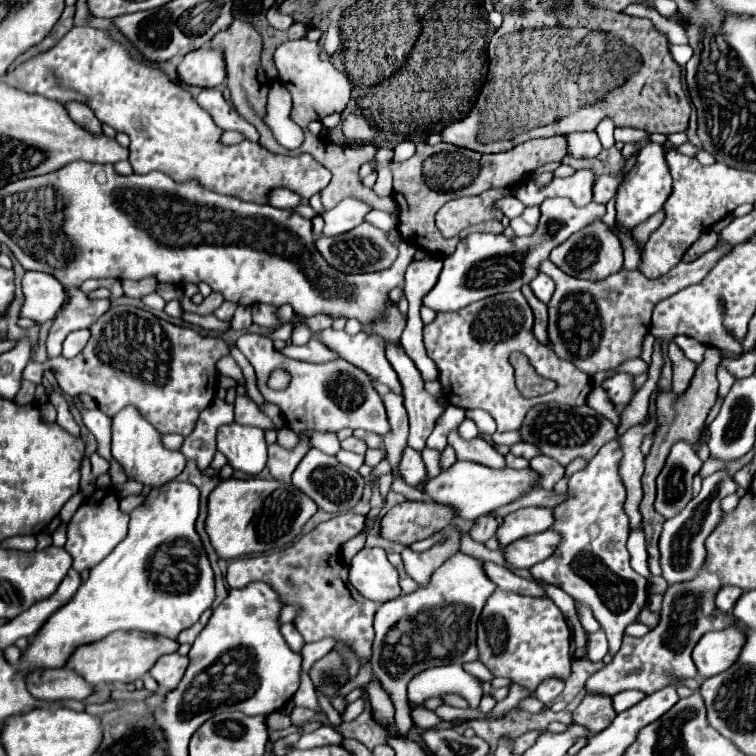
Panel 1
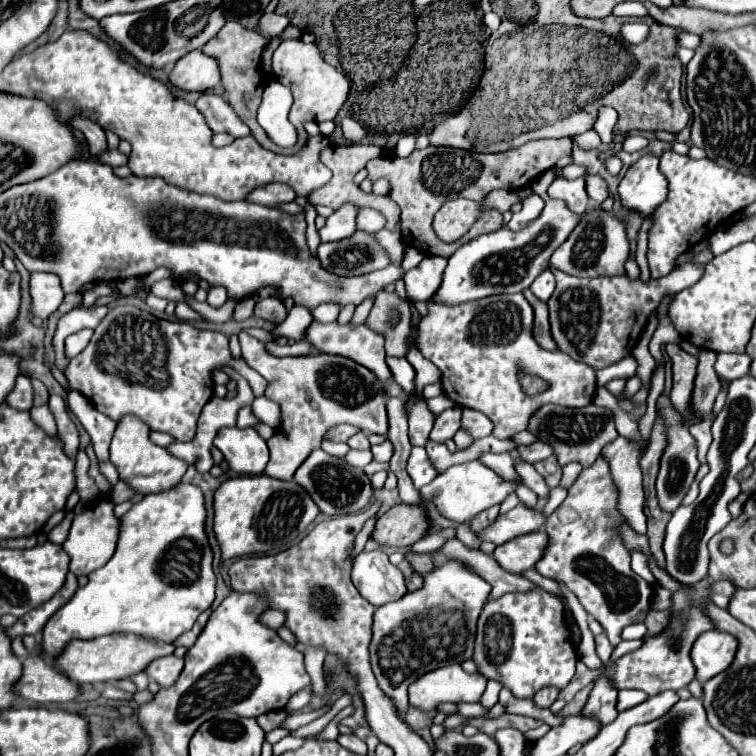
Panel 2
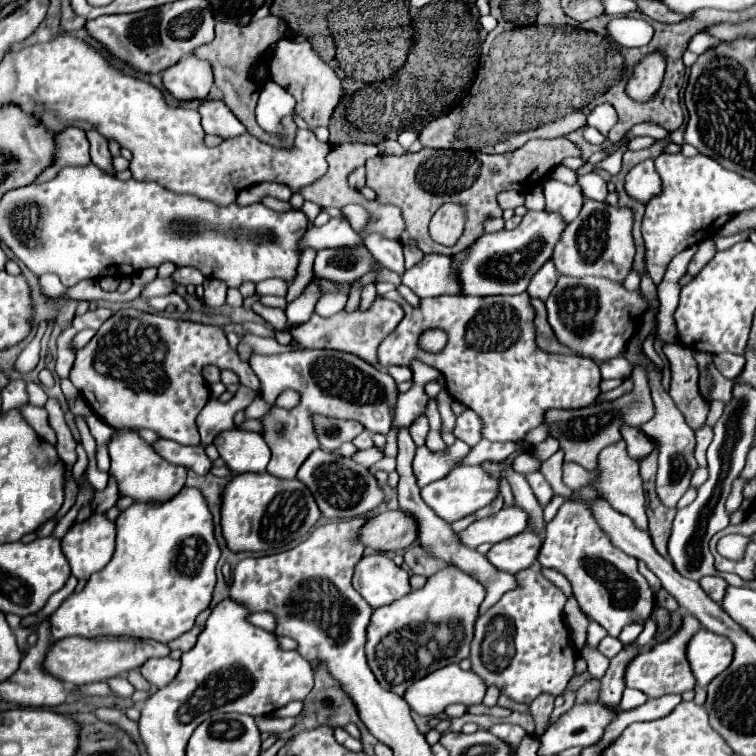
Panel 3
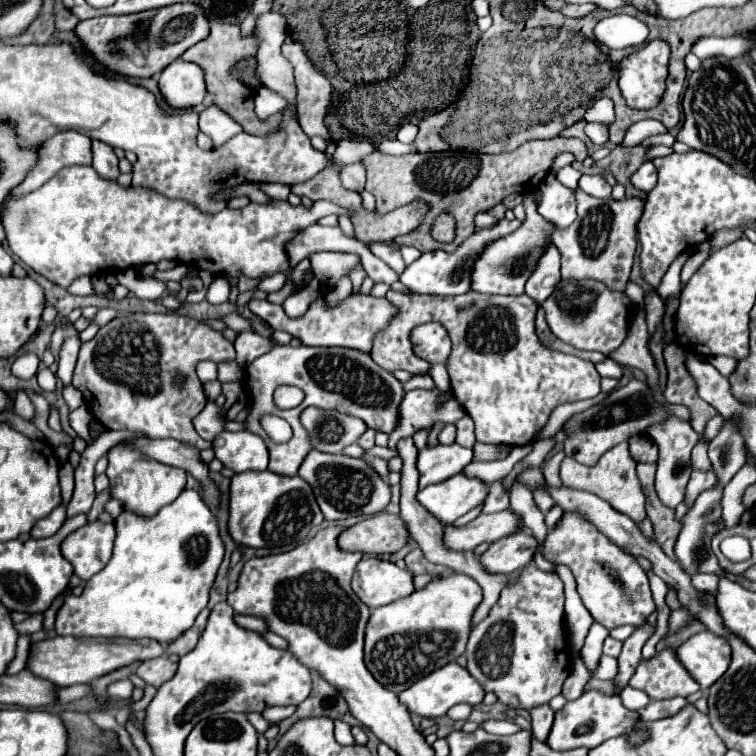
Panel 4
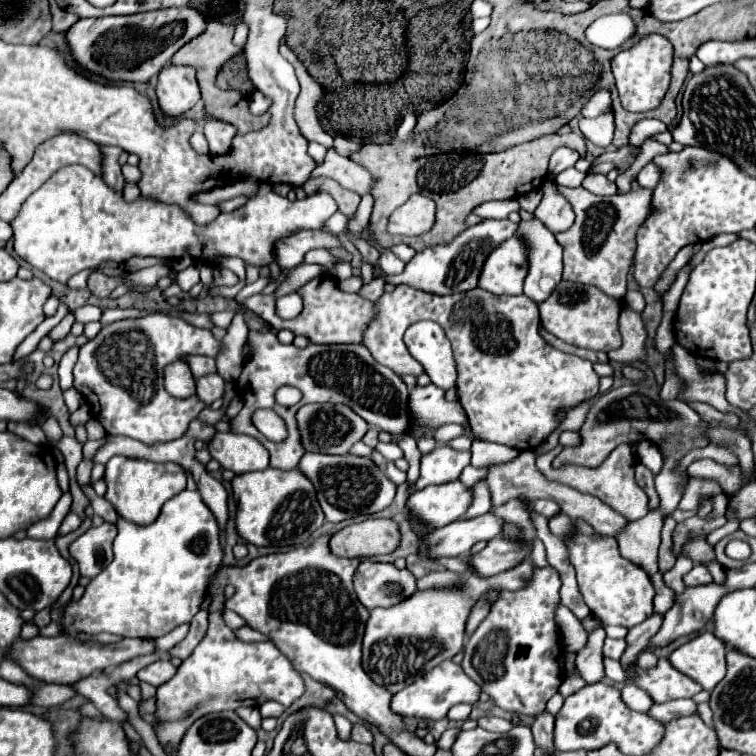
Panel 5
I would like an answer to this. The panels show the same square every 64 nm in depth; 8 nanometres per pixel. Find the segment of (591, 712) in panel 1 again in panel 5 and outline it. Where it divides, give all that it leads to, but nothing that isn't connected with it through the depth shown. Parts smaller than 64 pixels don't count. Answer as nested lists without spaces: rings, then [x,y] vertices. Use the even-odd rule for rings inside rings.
[[[652,614],[650,618],[646,618],[642,624],[638,624],[638,626],[634,626],[632,630],[628,630],[628,636],[626,636],[626,642],[628,642],[628,650],[624,652],[624,656],[622,656],[622,664],[624,664],[624,668],[628,668],[634,660],[636,660],[636,656],[638,656],[638,652],[648,644],[648,640],[650,640],[650,636],[654,634],[654,632],[658,632],[658,628],[660,628],[660,624],[662,624],[662,614]]]

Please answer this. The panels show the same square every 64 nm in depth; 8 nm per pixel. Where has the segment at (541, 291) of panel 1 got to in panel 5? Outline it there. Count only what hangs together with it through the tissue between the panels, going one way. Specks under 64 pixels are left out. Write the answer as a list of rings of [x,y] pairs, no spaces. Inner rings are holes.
[[[538,220],[520,222],[516,234],[528,248],[528,276],[524,278],[524,294],[534,302],[544,302],[562,280],[562,250],[554,234]]]

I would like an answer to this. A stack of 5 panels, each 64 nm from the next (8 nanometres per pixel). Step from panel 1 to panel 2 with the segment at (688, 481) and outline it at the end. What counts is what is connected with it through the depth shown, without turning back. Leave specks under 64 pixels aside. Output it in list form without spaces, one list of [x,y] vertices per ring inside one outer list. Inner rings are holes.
[[[660,394],[658,396],[658,402],[656,402],[656,410],[658,410],[658,416],[662,418],[662,422],[666,424],[666,448],[664,448],[664,454],[662,454],[662,460],[660,460],[660,472],[658,472],[658,480],[656,480],[656,490],[658,490],[658,504],[662,510],[666,512],[674,512],[682,498],[686,496],[694,476],[696,476],[696,470],[700,468],[700,462],[696,458],[696,440],[690,436],[688,432],[688,426],[682,422],[680,414],[674,410],[672,402],[668,396]]]

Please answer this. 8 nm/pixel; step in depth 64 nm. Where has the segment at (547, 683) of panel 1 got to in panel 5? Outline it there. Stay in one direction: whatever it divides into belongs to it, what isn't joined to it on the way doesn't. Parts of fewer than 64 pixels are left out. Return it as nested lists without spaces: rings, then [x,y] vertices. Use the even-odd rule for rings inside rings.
[[[542,712],[540,716],[536,716],[532,724],[532,734],[534,734],[534,742],[538,748],[546,752],[554,752],[552,732],[554,732],[554,716],[548,712]]]

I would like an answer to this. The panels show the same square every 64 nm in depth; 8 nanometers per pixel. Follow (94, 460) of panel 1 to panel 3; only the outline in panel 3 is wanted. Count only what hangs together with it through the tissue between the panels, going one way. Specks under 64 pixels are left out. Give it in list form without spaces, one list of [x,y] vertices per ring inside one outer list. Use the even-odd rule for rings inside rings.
[[[109,475],[107,487],[103,491],[97,491],[94,494],[91,508],[93,513],[104,513],[117,502],[119,498],[118,484],[113,476]]]

